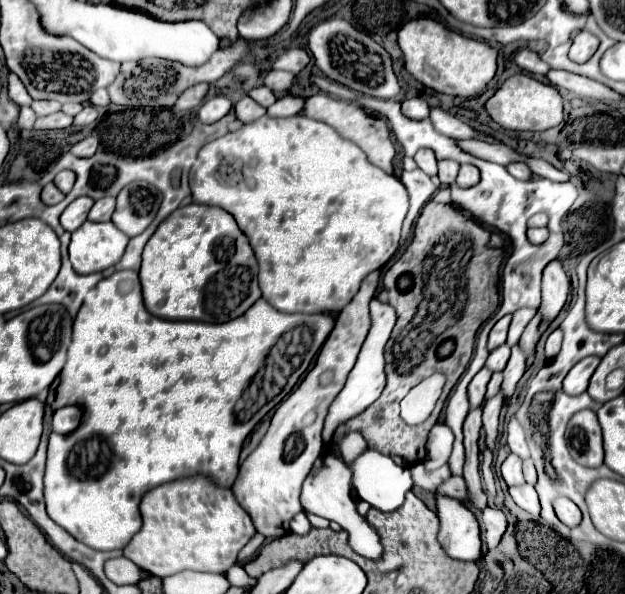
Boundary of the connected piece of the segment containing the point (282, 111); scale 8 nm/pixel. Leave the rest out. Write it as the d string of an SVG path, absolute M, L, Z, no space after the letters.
M285 95L285 97L277 99L277 101L267 109L267 113L269 113L271 117L291 117L291 115L301 113L303 107L305 107L305 97Z

